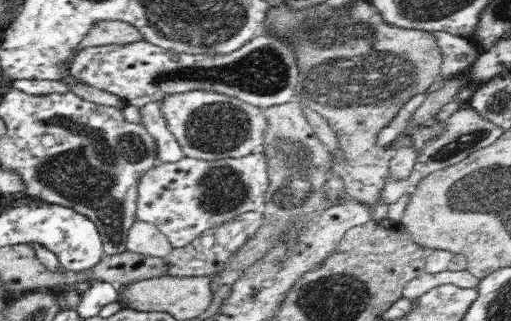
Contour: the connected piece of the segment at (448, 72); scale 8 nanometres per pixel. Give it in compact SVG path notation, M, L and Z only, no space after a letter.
M445 31L430 32L442 54L441 75L446 79L454 79L470 69L480 55L474 45L464 36L452 35Z

